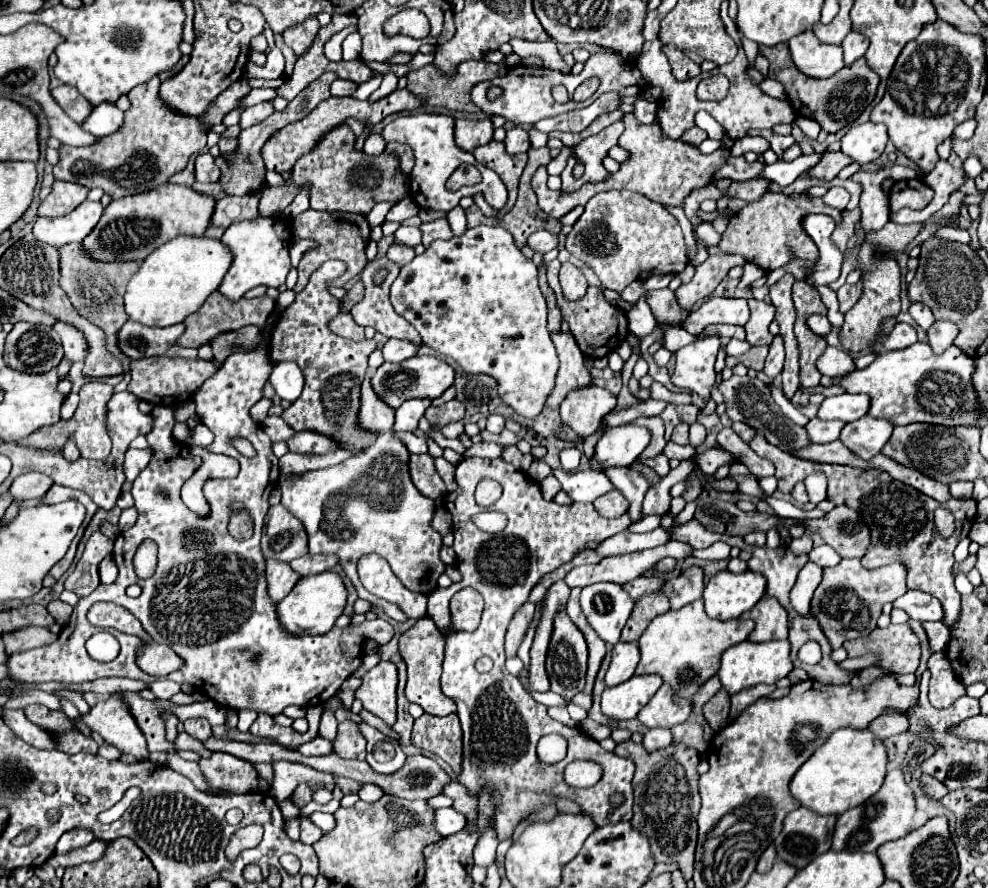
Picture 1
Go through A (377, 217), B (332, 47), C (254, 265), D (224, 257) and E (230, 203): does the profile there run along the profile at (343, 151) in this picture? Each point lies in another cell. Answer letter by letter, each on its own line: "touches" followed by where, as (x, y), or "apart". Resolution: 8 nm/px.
A: touches (377, 203)
B: apart
C: touches (269, 216)
D: apart
E: touches (257, 204)

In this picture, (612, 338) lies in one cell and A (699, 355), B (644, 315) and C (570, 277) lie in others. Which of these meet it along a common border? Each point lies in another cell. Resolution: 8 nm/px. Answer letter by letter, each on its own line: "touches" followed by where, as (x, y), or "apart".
A: apart
B: touches (627, 322)
C: touches (561, 289)

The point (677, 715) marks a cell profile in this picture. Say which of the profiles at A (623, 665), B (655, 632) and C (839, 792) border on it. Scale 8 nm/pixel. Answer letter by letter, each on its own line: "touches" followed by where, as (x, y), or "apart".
A: apart
B: touches (673, 693)
C: apart

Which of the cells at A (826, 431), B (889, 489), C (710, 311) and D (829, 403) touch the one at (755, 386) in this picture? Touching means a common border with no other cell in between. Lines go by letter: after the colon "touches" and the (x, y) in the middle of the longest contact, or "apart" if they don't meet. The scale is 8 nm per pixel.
A: touches (807, 435)
B: touches (771, 443)
C: apart
D: apart

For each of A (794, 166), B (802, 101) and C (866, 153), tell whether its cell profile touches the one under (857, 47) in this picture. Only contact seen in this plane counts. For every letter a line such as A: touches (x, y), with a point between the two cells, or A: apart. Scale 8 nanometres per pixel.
A: apart
B: touches (855, 61)
C: apart

